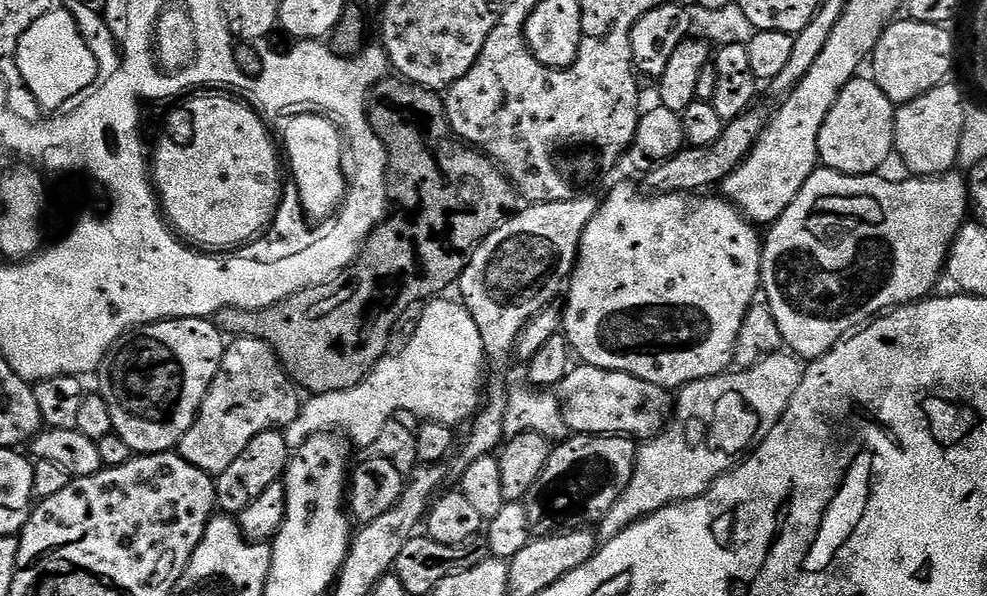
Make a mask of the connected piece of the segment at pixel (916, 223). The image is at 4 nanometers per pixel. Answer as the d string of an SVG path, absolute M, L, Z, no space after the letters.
M817 167L811 178L802 186L798 198L790 202L790 206L776 223L767 229L762 240L760 253L760 282L762 296L769 310L774 314L774 322L780 331L780 339L797 357L811 362L819 360L831 350L835 344L852 335L853 332L865 327L873 318L887 313L893 308L899 308L906 304L914 304L918 300L925 299L933 291L936 279L942 276L948 259L948 249L952 246L952 239L960 230L960 225L965 223L970 212L968 198L968 181L963 175L945 174L943 176L929 176L927 178L909 178L904 182L884 182L875 174L870 176L847 176L836 172L832 168Z

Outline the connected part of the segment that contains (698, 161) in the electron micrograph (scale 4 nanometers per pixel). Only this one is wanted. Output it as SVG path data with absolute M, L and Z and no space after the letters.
M749 110L744 115L727 121L722 134L718 134L718 142L705 148L685 147L683 152L656 165L647 177L648 184L652 187L649 189L660 194L670 192L696 194L701 191L699 188L708 188L711 184L723 185L724 179L748 157L750 150L756 145L756 139L760 137L760 131L764 128L765 123L765 117L760 117L756 110Z

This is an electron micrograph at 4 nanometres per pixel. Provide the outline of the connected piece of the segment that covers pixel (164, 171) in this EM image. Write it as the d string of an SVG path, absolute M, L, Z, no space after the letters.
M192 100L192 104L184 104L178 108L178 115L168 120L168 132L164 132L164 140L160 140L160 156L156 156L156 180L160 180L160 192L164 192L164 204L168 204L168 212L172 212L172 220L192 236L192 240L200 240L200 244L236 244L236 240L244 240L244 236L252 236L268 216L272 216L272 204L276 204L276 156L272 156L272 144L268 144L270 134L256 124L256 116L252 112L244 112L238 101L228 104L228 100Z

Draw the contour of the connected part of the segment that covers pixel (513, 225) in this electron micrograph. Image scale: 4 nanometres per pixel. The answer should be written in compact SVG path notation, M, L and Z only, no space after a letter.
M592 194L575 196L573 200L550 202L549 204L532 204L525 212L516 217L505 219L485 238L468 260L463 274L458 281L459 299L468 313L474 318L474 324L482 337L484 353L489 361L504 362L512 350L515 351L524 327L543 308L549 307L556 295L561 295L566 281L571 277L580 250L580 235L585 226L594 218L598 207L597 197Z

